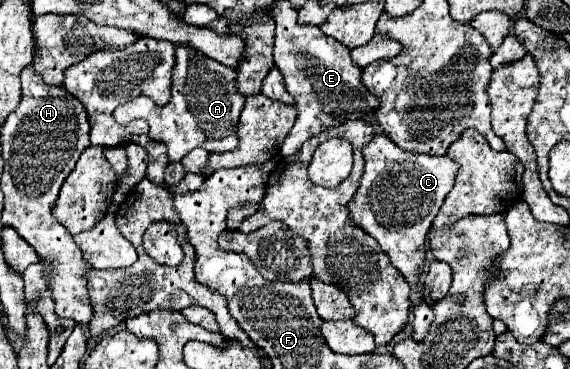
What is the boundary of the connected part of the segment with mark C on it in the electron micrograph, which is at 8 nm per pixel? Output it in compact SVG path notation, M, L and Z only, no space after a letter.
M373 136L363 148L365 170L361 174L359 188L349 202L349 212L355 224L371 234L381 250L389 256L391 264L401 272L411 288L419 288L421 298L429 304L433 302L425 286L421 284L421 272L425 262L425 236L437 216L445 196L455 184L459 164L449 156L427 156L411 154L401 150L389 140L389 136Z

